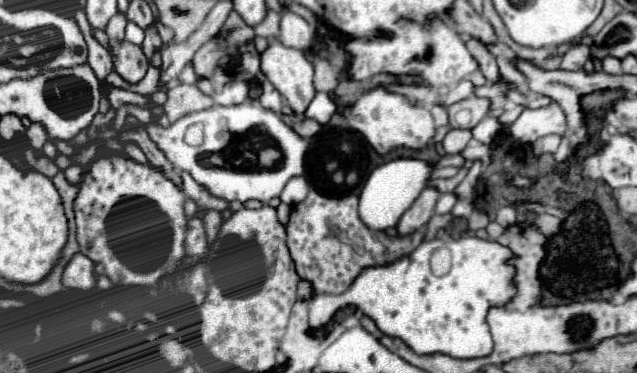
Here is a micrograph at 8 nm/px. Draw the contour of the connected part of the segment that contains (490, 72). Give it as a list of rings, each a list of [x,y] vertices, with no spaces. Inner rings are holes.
[[[468,40],[466,46],[468,46],[470,54],[474,54],[474,58],[478,58],[480,70],[482,70],[482,74],[486,76],[486,80],[488,80],[490,84],[500,82],[500,70],[498,70],[498,64],[496,64],[494,56],[482,46],[482,42],[478,42],[478,40]]]

